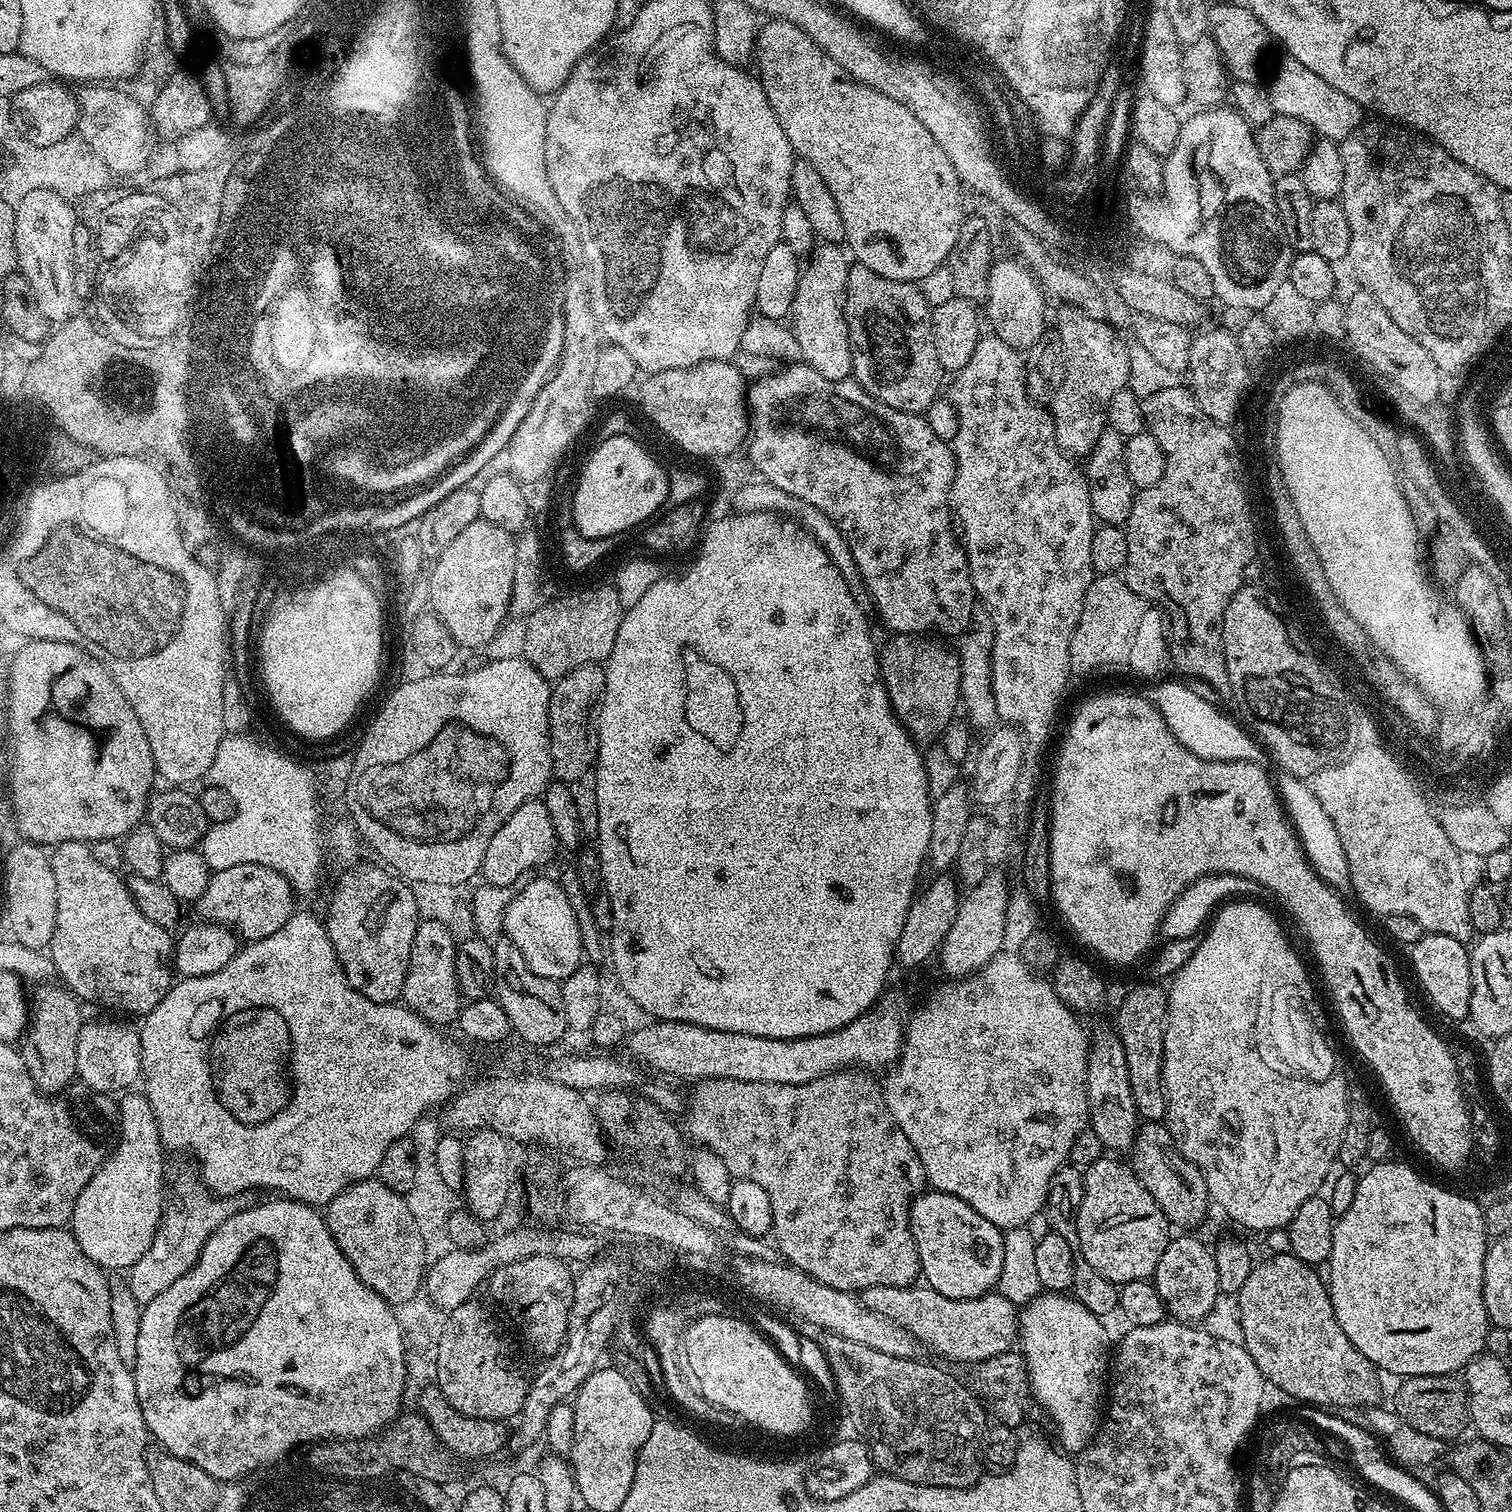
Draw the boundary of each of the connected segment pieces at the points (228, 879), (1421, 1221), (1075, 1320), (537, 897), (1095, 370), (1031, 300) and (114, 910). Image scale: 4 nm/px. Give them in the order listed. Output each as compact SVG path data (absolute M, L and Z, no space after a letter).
M243 864L242 866L226 866L226 870L212 872L208 877L206 894L195 901L194 908L200 911L199 919L209 924L224 924L232 929L241 941L251 942L270 938L270 934L275 934L286 926L286 922L297 911L297 893L293 892L292 884L285 876L278 874L278 870L270 870L270 866L258 866L257 864Z
M1396 1158L1373 1163L1371 1167L1365 1176L1361 1175L1357 1179L1354 1202L1350 1202L1350 1210L1338 1217L1334 1226L1334 1246L1330 1250L1330 1258L1326 1265L1326 1283L1330 1302L1334 1306L1334 1318L1338 1318L1338 1326L1342 1326L1346 1338L1350 1338L1350 1342L1354 1342L1354 1346L1358 1346L1358 1350L1366 1354L1366 1358L1370 1358L1370 1362L1381 1373L1389 1372L1392 1376L1400 1376L1399 1378L1451 1376L1459 1373L1475 1356L1485 1351L1484 1343L1490 1327L1482 1294L1484 1255L1488 1253L1490 1243L1490 1237L1484 1227L1483 1212L1468 1194L1461 1194L1456 1190L1451 1192L1450 1189L1419 1176L1410 1165L1399 1164Z
M1044 1292L1028 1301L1025 1307L1028 1312L1024 1316L1024 1343L1037 1396L1059 1420L1064 1444L1068 1448L1080 1448L1096 1426L1104 1351L1110 1346L1104 1333L1105 1321L1086 1310L1071 1294Z
M531 880L508 903L502 932L507 939L514 942L514 946L518 946L518 950L522 950L522 958L526 958L526 966L530 966L534 974L563 982L570 974L574 974L585 959L580 920L576 917L576 908L572 905L571 898L564 893L562 885L555 884L552 880Z
M1067 306L1059 310L1060 317L1057 320L1055 317L1054 328L1060 333L1064 347L1064 377L1058 394L1051 398L1050 411L1056 424L1058 446L1073 457L1084 458L1108 423L1110 398L1128 387L1130 354L1126 340L1108 325L1107 319L1090 318L1090 314Z
M997 259L990 270L990 278L988 279L988 294L982 304L982 312L992 323L991 331L998 338L1002 338L1002 342L1006 342L1006 346L1014 346L1021 350L1027 350L1034 346L1034 342L1038 342L1038 338L1042 338L1046 329L1050 324L1050 316L1048 320L1048 308L1044 305L1046 301L1046 293L1040 284L1032 276L1031 270L1019 259L1000 260Z
M71 840L51 849L54 886L58 890L58 918L54 938L47 946L57 977L77 1000L117 1008L120 1012L146 1014L166 998L174 983L174 936L138 910L127 883L108 864L103 864L83 840Z

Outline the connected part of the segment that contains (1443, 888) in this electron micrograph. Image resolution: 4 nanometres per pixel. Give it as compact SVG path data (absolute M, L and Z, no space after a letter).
M1345 762L1343 767L1328 769L1328 772L1314 774L1306 780L1311 793L1318 798L1319 805L1326 810L1327 817L1338 830L1339 841L1349 864L1354 896L1381 918L1414 918L1414 922L1424 927L1425 933L1437 932L1465 942L1471 941L1474 929L1468 905L1470 884L1462 882L1466 869L1458 863L1461 854L1452 848L1440 850L1444 833L1433 824L1432 817L1428 816L1416 792L1406 788L1404 773L1389 770L1388 766L1377 770L1368 768L1374 766Z

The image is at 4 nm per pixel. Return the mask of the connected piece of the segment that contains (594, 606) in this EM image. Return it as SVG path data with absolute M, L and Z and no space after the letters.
M611 583L600 584L597 588L584 588L581 592L572 592L569 596L560 596L557 600L545 599L527 617L524 628L523 659L538 670L549 682L561 680L570 670L587 664L604 664L610 650L614 650L614 638L618 638L618 626L622 622L626 606L618 598L618 590Z

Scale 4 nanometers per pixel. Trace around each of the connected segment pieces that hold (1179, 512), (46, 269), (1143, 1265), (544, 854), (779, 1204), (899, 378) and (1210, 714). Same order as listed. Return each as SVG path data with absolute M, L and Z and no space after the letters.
M1173 386L1170 389L1157 390L1154 394L1144 398L1142 403L1147 431L1152 432L1154 438L1158 438L1158 442L1162 446L1162 454L1166 454L1166 474L1162 474L1162 482L1158 482L1158 486L1141 488L1134 498L1134 506L1130 510L1130 518L1126 525L1128 553L1126 554L1122 579L1130 586L1130 590L1134 590L1134 594L1138 594L1144 600L1149 600L1164 613L1167 627L1170 629L1170 664L1173 664L1181 672L1179 675L1181 677L1189 676L1189 678L1184 678L1192 682L1206 683L1214 688L1220 698L1228 698L1232 695L1232 687L1230 686L1230 670L1226 670L1226 654L1222 646L1222 618L1226 614L1226 606L1230 606L1230 598L1234 598L1236 591L1245 587L1244 571L1247 570L1252 555L1254 558L1258 552L1258 543L1252 536L1252 524L1248 523L1244 492L1241 491L1240 486L1242 451L1237 444L1237 437L1227 427L1219 425L1214 418L1210 418L1210 414L1206 414L1206 410L1202 410L1202 406L1198 406L1196 395L1187 387Z
M36 190L25 197L17 199L14 207L14 246L18 246L19 275L26 278L32 291L32 300L46 319L71 320L77 315L76 307L81 307L81 297L77 295L78 267L75 258L78 253L78 232L76 236L76 212L71 208L70 200L58 193Z
M1105 1158L1083 1169L1082 1206L1076 1211L1080 1239L1079 1255L1084 1256L1086 1262L1090 1262L1090 1266L1094 1266L1098 1274L1102 1274L1102 1278L1117 1286L1155 1277L1158 1258L1162 1258L1162 1250L1166 1250L1170 1239L1170 1225L1162 1214L1158 1202L1150 1198L1150 1190L1146 1190L1146 1186L1138 1182L1131 1167L1120 1160L1123 1159Z
M543 799L527 800L518 806L518 810L514 810L514 814L510 814L510 818L506 818L506 822L502 822L502 826L498 826L494 838L490 838L490 846L486 846L486 858L482 858L480 867L483 883L499 888L519 885L532 874L527 872L546 863L555 852L558 852L558 845L554 825L550 822L550 810L546 810Z
M845 1070L831 1072L822 1078L814 1078L814 1082L802 1082L801 1084L702 1080L693 1087L696 1089L693 1090L692 1097L688 1100L688 1109L682 1112L687 1139L693 1145L708 1148L722 1162L726 1162L726 1170L733 1178L755 1182L757 1186L762 1186L762 1190L766 1190L772 1211L771 1235L778 1242L781 1257L800 1272L805 1272L810 1278L814 1278L834 1290L863 1290L870 1286L910 1288L922 1276L918 1250L914 1246L914 1238L910 1230L908 1211L912 1201L925 1187L924 1167L914 1146L910 1146L910 1138L906 1138L906 1134L902 1134L902 1126L898 1126L898 1122L894 1122L894 1114L890 1114L890 1106L886 1106L883 1087L872 1076L875 1075L864 1070Z
M853 263L846 278L846 306L844 307L848 333L852 343L852 376L857 384L878 402L899 412L927 413L928 408L941 395L938 350L934 350L932 337L932 309L919 287L911 280L882 278L866 266Z
M1179 679L1176 680L1154 685L1149 692L1146 692L1146 699L1156 707L1158 714L1162 714L1174 738L1178 738L1178 742L1182 742L1186 750L1207 760L1252 761L1263 765L1267 763L1267 751L1255 737L1252 737L1238 722L1237 725L1232 719L1223 716L1216 704L1200 698L1192 686Z

